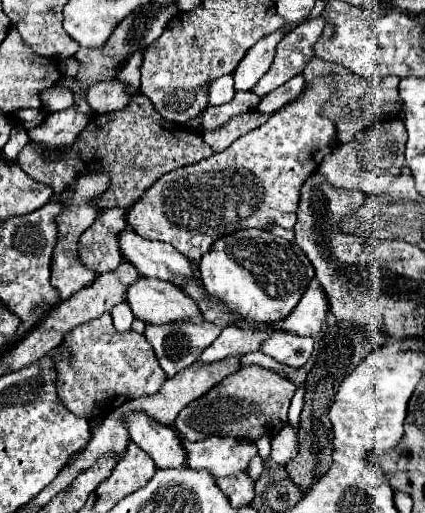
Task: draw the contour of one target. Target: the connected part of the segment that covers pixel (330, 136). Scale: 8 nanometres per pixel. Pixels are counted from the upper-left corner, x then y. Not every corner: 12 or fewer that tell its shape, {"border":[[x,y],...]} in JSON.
{"border":[[332,73],[222,153],[178,167],[80,237],[98,275],[132,227],[202,259],[240,229],[294,229],[338,147]]}

